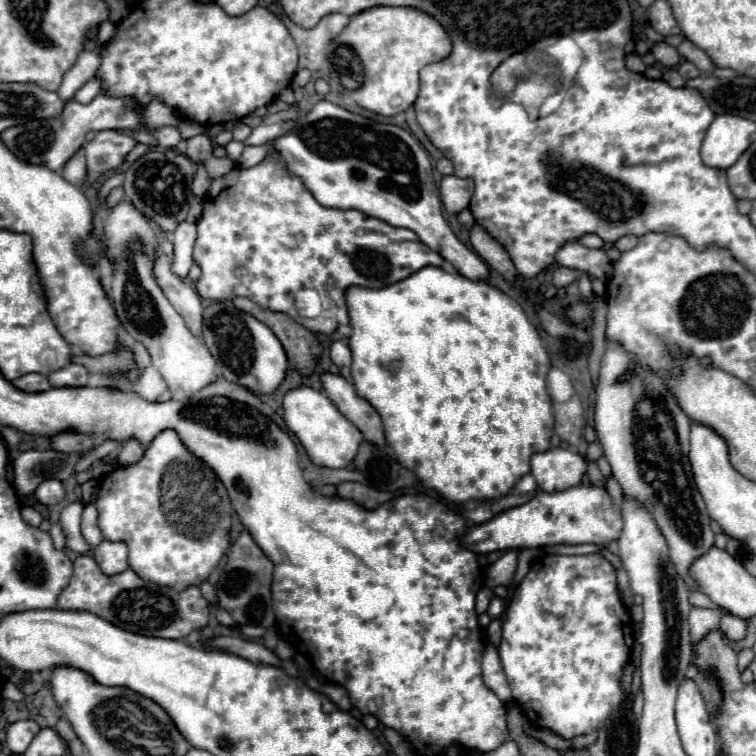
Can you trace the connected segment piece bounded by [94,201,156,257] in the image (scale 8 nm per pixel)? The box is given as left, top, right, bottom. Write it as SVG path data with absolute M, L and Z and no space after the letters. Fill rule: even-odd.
M102 201L100 207L94 211L94 217L102 221L102 231L108 243L110 257L122 257L126 243L136 237L144 239L144 249L148 253L156 251L156 239L152 235L152 229L128 201L120 201L112 211L108 211L106 201Z

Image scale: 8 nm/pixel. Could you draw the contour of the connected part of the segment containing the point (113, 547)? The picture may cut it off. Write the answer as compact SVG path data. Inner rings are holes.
M104 539L98 547L94 547L92 555L106 575L116 575L128 569L128 547L122 541Z

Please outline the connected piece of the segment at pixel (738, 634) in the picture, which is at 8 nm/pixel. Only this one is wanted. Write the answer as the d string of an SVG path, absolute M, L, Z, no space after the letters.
M722 613L720 619L720 631L730 639L730 641L742 641L748 635L748 623L736 615Z

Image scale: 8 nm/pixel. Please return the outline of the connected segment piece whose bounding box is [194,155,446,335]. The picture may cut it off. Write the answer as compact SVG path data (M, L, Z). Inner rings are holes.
M266 157L260 165L256 167L250 167L250 169L234 169L232 173L220 177L220 179L214 179L212 185L210 185L210 191L206 193L206 199L204 199L204 211L202 211L202 217L198 219L198 239L196 239L196 245L194 245L194 261L200 265L202 269L202 277L200 281L196 283L196 289L200 293L200 297L206 297L206 299L218 299L218 301L224 301L224 299L234 299L238 295L242 297L248 297L250 301L258 303L262 309L270 309L270 311L280 311L280 313L286 313L290 315L296 323L300 323L302 327L308 327L312 333L322 333L322 335L332 335L340 325L348 325L350 323L350 317L348 317L348 307L346 307L346 289L352 287L352 285L360 285L360 287L366 287L366 289L382 289L382 287L388 287L388 285L394 285L406 277L410 277L412 273L416 273L418 269L426 267L426 265L434 265L434 267L444 267L446 261L442 255L438 255L436 251L432 251L430 247L426 247L414 231L410 229L402 229L402 227L392 227L380 219L374 219L374 217L368 217L360 211L354 211L354 209L348 209L348 211L342 211L342 209L328 209L328 207L322 207L312 195L310 191L302 185L302 181L298 177L290 177L286 173L286 167L284 167L284 161L280 157ZM300 287L308 287L308 289L316 289L322 297L322 313L316 317L316 319L304 319L296 313L296 305L294 305L294 297L292 293L296 293Z

